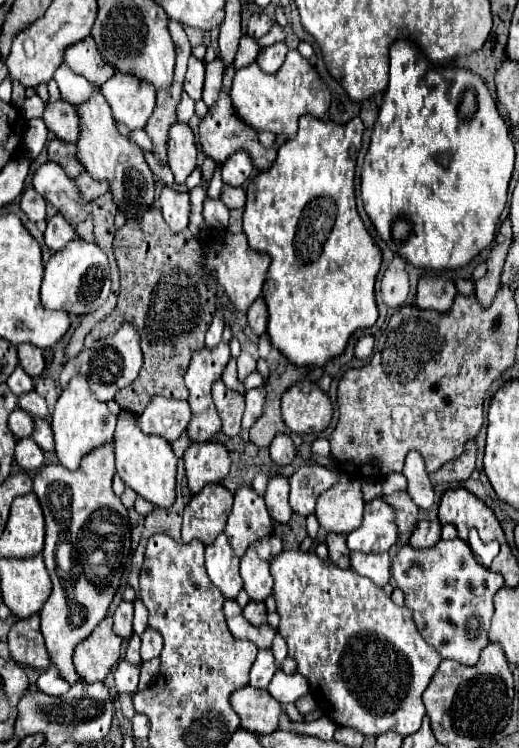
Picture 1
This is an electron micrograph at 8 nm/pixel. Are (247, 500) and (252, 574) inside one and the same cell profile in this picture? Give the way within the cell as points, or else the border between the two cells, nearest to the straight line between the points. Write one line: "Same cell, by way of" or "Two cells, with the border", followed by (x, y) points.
Two cells, with the border (240, 558), (245, 554), (247, 547), (255, 543), (255, 541), (258, 541), (258, 538), (274, 534)

